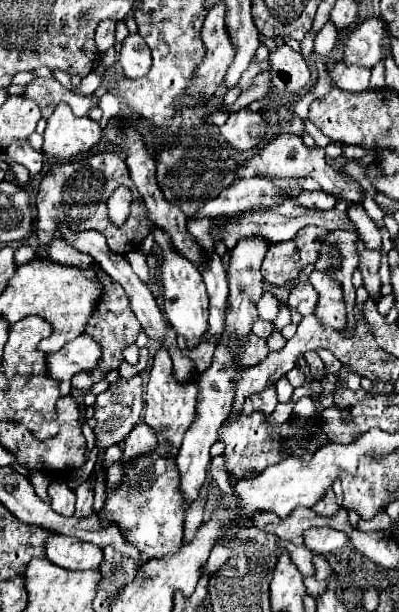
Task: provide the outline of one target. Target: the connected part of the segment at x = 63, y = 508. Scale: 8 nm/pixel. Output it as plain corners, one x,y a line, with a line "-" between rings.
52,480
48,486
48,496
52,500
52,508
62,514
62,516
72,516
74,514
74,502
76,494
64,480

